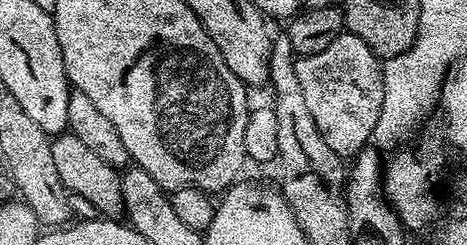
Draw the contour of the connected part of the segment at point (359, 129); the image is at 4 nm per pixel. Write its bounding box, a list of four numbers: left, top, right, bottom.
[297,32,384,158]

